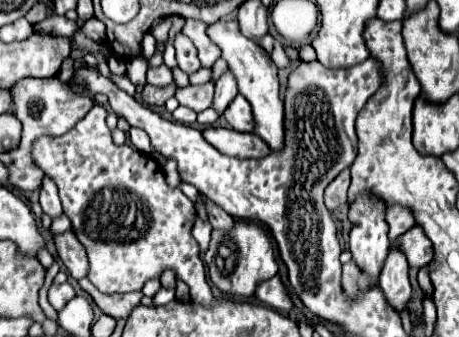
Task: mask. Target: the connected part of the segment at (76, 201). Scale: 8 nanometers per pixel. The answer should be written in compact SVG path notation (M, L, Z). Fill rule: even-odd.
M93 105L91 111L71 131L59 137L41 137L33 147L33 159L37 167L41 167L45 175L49 175L57 183L63 213L71 219L73 233L87 251L87 279L103 293L129 293L141 291L147 279L159 277L169 267L189 285L192 301L211 305L213 293L205 279L205 267L199 257L199 245L191 235L191 227L195 221L195 205L183 195L181 189L171 189L165 183L165 175L159 163L151 159L151 155L139 153L131 145L115 145L109 135L105 117L107 111L101 105Z

